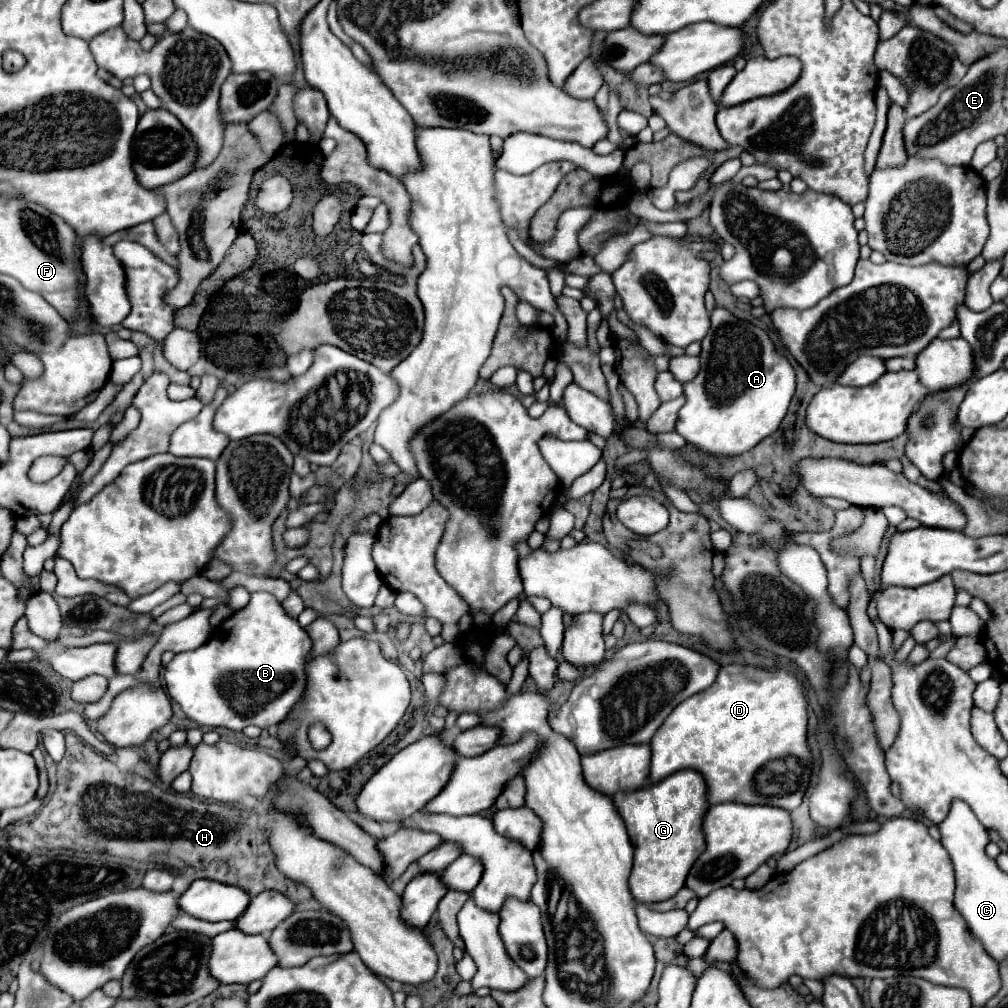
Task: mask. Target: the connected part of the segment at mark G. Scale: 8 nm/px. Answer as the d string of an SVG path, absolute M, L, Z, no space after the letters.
M680 770L646 788L632 790L632 792L616 792L612 798L626 822L628 836L634 846L634 868L630 874L630 892L634 900L652 904L652 902L672 898L684 886L692 862L698 860L698 856L706 846L702 822L710 804L708 804L708 786L704 784L704 776L700 776L700 772L696 770Z

